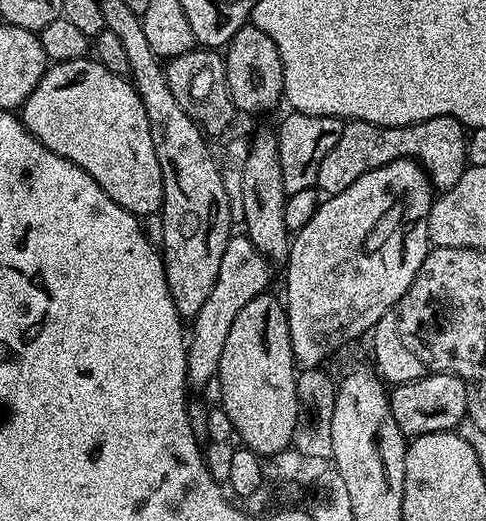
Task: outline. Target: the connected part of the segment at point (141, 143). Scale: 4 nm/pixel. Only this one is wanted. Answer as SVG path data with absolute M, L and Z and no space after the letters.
M93 57L51 63L41 77L37 89L29 93L23 102L21 118L27 132L45 149L57 153L67 159L68 164L79 171L89 173L117 205L121 205L130 215L144 217L160 210L163 206L163 178L161 165L157 161L157 149L153 149L153 133L149 125L149 117L145 117L145 105L141 105L141 97L135 92L135 86L124 76L109 73L105 65L98 63Z

